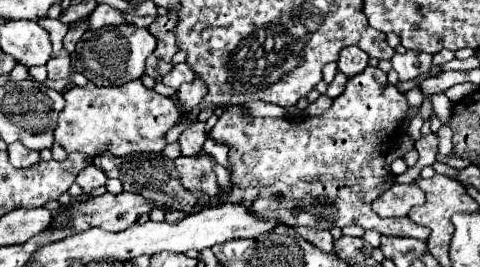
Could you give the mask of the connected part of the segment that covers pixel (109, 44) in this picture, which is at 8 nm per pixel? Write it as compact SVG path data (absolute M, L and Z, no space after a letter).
M114 25L102 27L98 31L88 31L76 43L76 51L72 57L72 69L82 73L88 81L98 87L122 85L134 79L140 79L146 73L146 59L154 53L156 39L148 33L148 29L140 29L136 25Z

